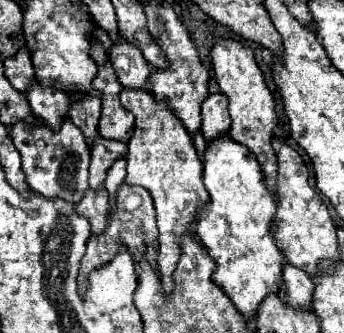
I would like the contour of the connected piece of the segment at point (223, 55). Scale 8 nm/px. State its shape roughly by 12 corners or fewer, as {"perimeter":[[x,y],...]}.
{"perimeter":[[217,37],[229,137],[255,153],[275,195],[273,95],[249,45]]}

